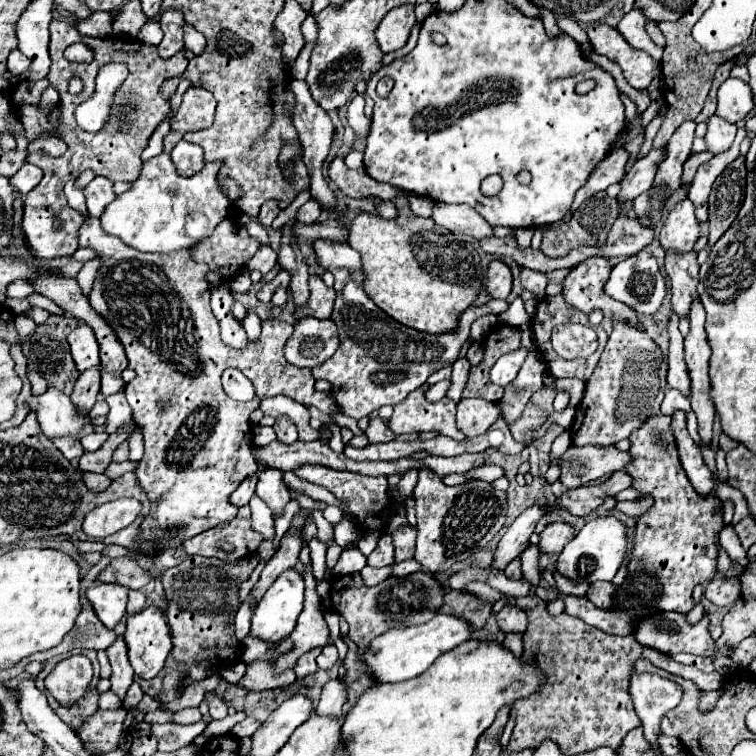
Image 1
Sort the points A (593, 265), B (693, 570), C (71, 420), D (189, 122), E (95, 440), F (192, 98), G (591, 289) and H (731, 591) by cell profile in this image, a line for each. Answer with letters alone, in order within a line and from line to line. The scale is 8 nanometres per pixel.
A G
B
C
D F
E
H

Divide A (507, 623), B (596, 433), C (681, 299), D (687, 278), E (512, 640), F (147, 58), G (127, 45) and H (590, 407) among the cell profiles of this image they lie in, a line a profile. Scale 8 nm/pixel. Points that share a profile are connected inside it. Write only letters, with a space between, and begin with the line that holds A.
A
B H
C D
E
F G

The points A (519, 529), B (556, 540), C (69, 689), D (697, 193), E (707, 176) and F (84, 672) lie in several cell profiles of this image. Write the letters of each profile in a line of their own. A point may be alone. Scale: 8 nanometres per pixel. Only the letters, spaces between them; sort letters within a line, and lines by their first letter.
A
B
C F
D E

